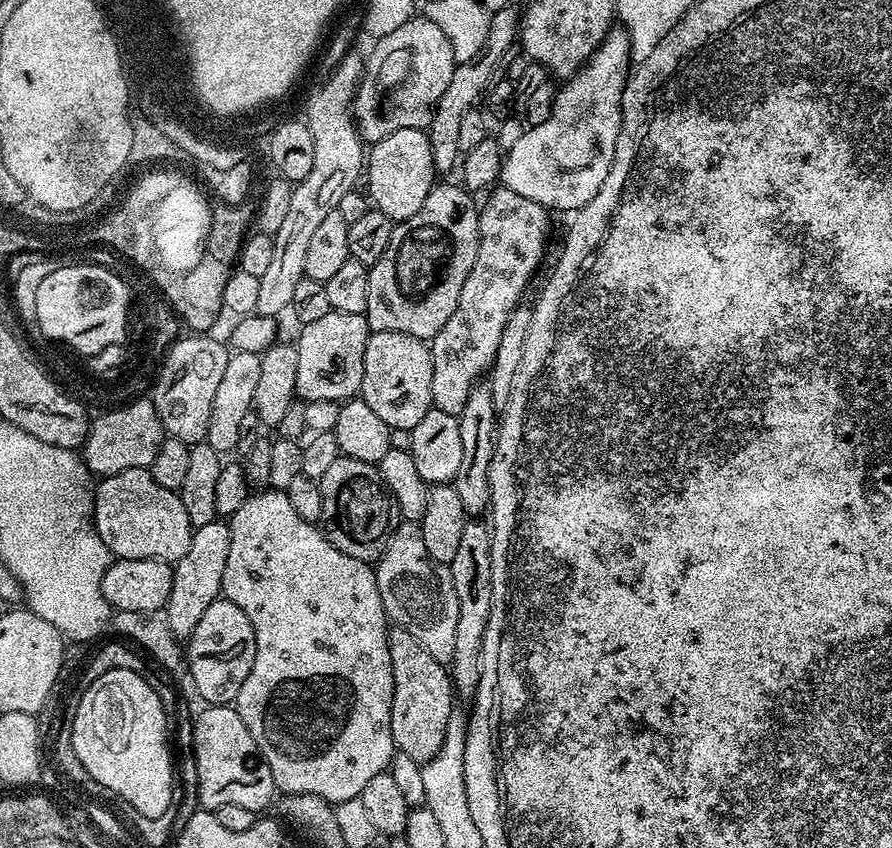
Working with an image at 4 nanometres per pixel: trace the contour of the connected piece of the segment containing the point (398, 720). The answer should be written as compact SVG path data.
M395 627L389 631L391 673L394 677L394 694L391 702L391 736L397 751L423 764L441 749L449 718L454 715L452 702L456 700L449 669L431 657L421 643L408 631Z

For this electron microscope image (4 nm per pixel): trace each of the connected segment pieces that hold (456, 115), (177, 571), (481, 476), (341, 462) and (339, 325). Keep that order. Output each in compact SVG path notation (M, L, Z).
M503 11L493 12L490 15L490 30L486 34L486 42L470 62L457 64L454 70L454 78L442 98L438 98L436 111L432 113L432 120L428 123L427 134L430 142L430 154L434 154L434 166L437 173L444 174L452 167L457 167L462 156L462 149L458 142L458 133L462 127L462 118L466 113L473 111L480 99L485 99L486 93L491 89L491 74L497 69L497 63L501 61L502 54L506 53L511 44L517 43L520 34L519 15L504 16Z
M217 518L193 531L190 550L186 550L186 554L182 554L182 558L175 561L166 615L170 630L178 641L187 641L188 636L194 634L194 626L198 626L202 614L206 614L207 608L215 600L221 599L222 570L226 570L226 558L229 554L230 530L223 519Z
M481 382L473 386L470 390L470 398L466 398L466 406L460 412L458 419L462 430L462 463L458 466L454 486L458 490L458 498L465 513L469 517L480 518L489 511L492 502L490 462L496 449L498 431L498 409L494 406L492 391L487 383Z
M340 455L330 467L326 469L326 474L318 482L322 490L322 518L320 524L322 531L327 536L328 541L342 554L350 554L350 558L367 560L375 562L380 559L384 553L384 541L390 535L390 529L393 527L394 519L394 501L389 494L388 488L384 485L384 479L380 473L379 467L366 462L358 462L349 456Z
M332 311L326 318L299 329L300 337L294 340L298 350L298 382L296 394L301 401L353 399L362 386L362 362L366 354L366 342L370 335L367 315L342 314Z

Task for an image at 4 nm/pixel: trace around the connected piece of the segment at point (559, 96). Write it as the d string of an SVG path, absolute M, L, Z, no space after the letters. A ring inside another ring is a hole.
M614 26L606 34L598 50L594 50L588 63L559 85L550 118L546 118L546 122L541 124L525 127L522 138L518 138L518 142L514 142L514 146L510 146L504 152L504 165L500 167L499 183L514 190L514 194L522 194L522 198L530 198L530 202L538 202L549 210L557 208L560 212L575 214L585 208L590 198L594 198L594 194L602 190L606 174L610 174L622 126L622 94L632 67L628 32L622 26Z

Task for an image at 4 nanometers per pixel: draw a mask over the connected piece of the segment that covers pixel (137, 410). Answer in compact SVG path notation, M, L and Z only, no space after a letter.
M136 398L131 402L112 406L109 412L102 413L97 420L95 417L89 423L88 436L84 440L82 449L82 459L89 472L96 478L122 474L122 470L151 469L154 454L158 454L158 446L164 439L166 439L166 433L151 399Z

